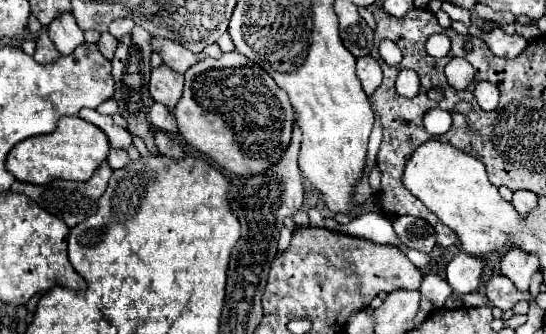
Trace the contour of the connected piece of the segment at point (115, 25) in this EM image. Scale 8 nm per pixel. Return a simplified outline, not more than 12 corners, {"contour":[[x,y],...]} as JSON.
{"contour":[[114,19],[110,31],[116,39],[130,33],[132,19]]}

